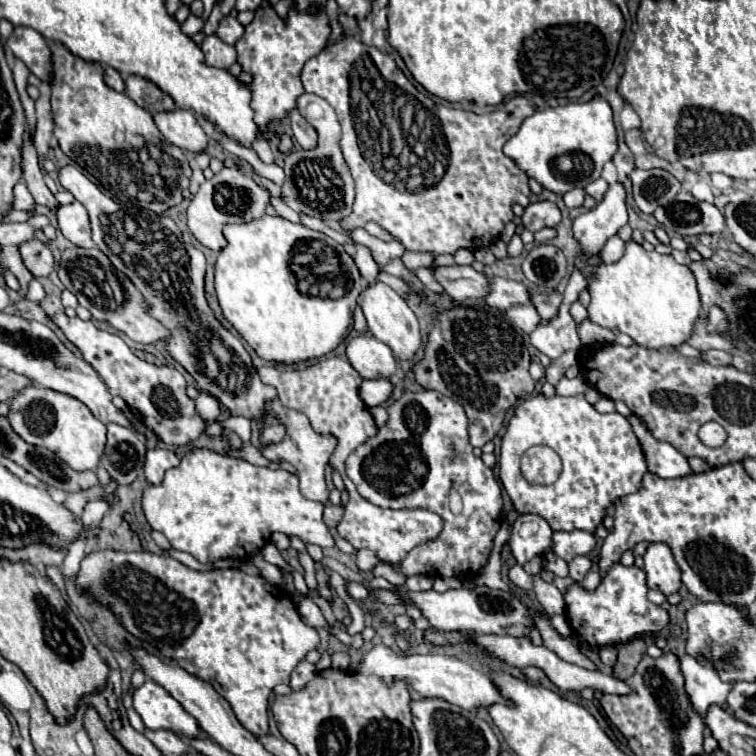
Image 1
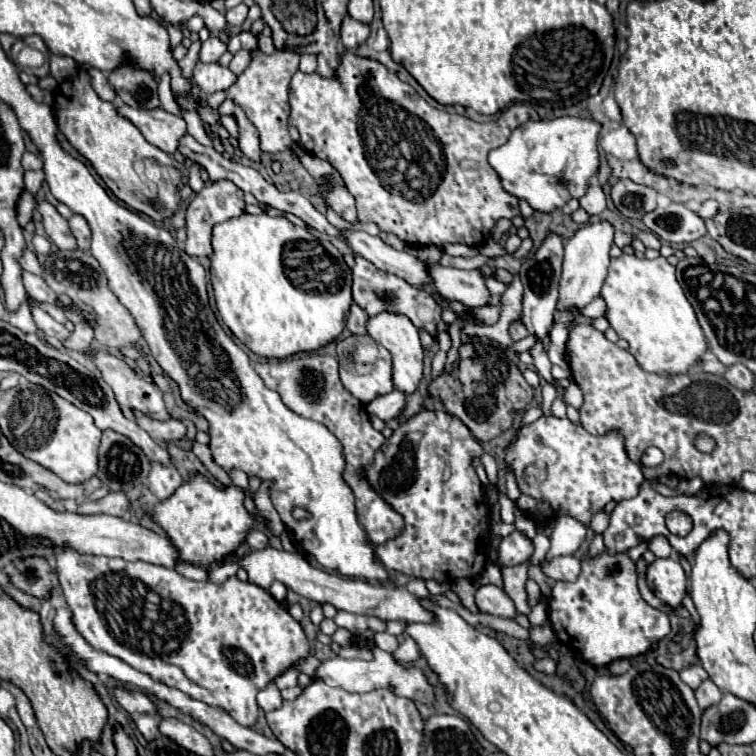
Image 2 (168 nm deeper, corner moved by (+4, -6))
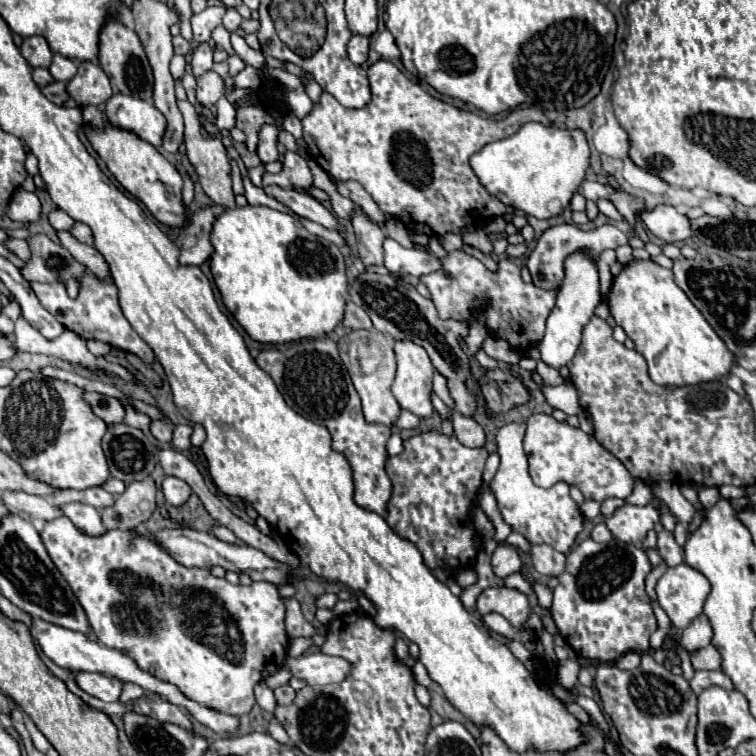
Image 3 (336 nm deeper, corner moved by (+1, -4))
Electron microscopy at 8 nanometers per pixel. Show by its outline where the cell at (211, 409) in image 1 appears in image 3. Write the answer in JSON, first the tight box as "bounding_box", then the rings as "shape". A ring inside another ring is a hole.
{"bounding_box":[150,419,174,443],"shape":[[[156,419],[156,421],[152,421],[150,431],[152,431],[152,435],[154,435],[160,443],[168,443],[168,441],[172,441],[174,425],[170,423],[170,419],[162,419],[162,421]]]}

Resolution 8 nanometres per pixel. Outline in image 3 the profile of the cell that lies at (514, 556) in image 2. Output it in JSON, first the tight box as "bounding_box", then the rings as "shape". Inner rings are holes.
{"bounding_box":[492,545,522,579],"shape":[[[502,545],[496,547],[496,551],[492,555],[492,569],[494,569],[494,573],[498,577],[504,579],[504,577],[508,577],[512,573],[518,573],[520,565],[522,565],[522,561],[520,561],[520,557],[518,557],[518,553],[514,549],[502,547]]]}

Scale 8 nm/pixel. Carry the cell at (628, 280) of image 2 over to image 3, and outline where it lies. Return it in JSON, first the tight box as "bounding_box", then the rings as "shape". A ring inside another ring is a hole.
{"bounding_box":[608,259,736,387],"shape":[[[634,259],[614,277],[608,307],[614,321],[636,343],[636,351],[648,361],[650,379],[656,385],[684,387],[720,381],[736,363],[736,357],[728,351],[718,333],[674,283],[672,271],[656,265],[652,259]]]}

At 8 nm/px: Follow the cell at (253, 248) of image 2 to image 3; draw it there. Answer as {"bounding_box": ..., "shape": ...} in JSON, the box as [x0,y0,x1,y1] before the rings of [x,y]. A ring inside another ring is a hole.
{"bounding_box":[210,205,348,345],"shape":[[[264,205],[224,209],[212,225],[210,241],[214,247],[210,257],[214,283],[226,309],[254,341],[278,345],[300,339],[314,339],[328,335],[338,325],[338,321],[342,321],[348,297],[344,257],[336,245],[306,231],[296,217]]]}

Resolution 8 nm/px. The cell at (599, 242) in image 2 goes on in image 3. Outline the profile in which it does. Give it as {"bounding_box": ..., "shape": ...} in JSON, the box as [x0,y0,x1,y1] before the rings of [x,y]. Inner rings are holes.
{"bounding_box":[538,251,602,369],"shape":[[[584,251],[572,253],[564,265],[566,265],[566,277],[560,285],[556,305],[548,315],[544,339],[540,341],[540,347],[538,347],[540,349],[540,361],[544,361],[546,365],[550,365],[554,369],[560,369],[560,367],[570,363],[576,349],[580,347],[580,337],[582,337],[584,325],[592,319],[596,305],[602,301],[600,283],[598,283],[598,267]]]}

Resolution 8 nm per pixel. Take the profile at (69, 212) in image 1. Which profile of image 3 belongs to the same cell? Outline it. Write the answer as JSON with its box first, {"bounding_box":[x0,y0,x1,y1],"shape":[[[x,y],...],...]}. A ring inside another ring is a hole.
{"bounding_box":[70,223,94,245],"shape":[[[76,223],[70,233],[80,241],[80,243],[86,243],[86,245],[94,245],[94,237],[92,237],[92,229],[84,223]]]}

